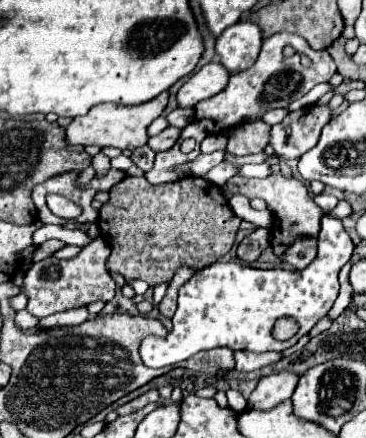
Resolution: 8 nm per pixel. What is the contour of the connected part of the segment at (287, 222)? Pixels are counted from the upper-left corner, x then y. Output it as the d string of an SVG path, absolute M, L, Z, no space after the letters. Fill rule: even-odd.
M272 174L264 180L248 180L242 176L232 178L228 184L228 190L232 194L246 194L246 196L260 196L266 204L268 210L272 212L272 226L270 226L270 246L276 256L284 256L284 252L292 246L296 238L316 238L320 232L320 218L322 218L322 208L312 200L308 194L308 188L302 180L298 178L286 178L282 174Z

